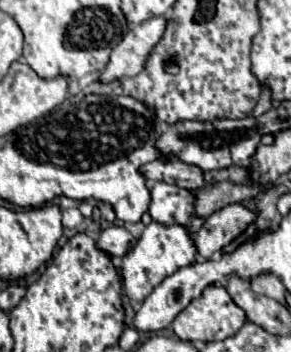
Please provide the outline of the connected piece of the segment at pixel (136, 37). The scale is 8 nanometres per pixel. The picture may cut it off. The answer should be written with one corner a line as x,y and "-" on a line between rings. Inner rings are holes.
155,17
133,27
113,49
107,67
99,75
99,81
111,83
121,77
135,77
143,69
151,47
155,47
155,43
161,39
165,23
167,21
163,17

